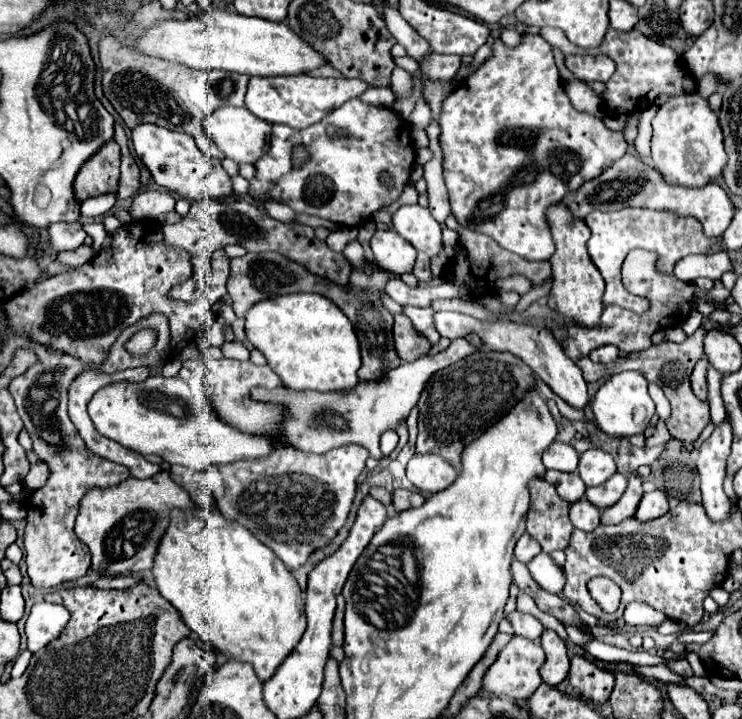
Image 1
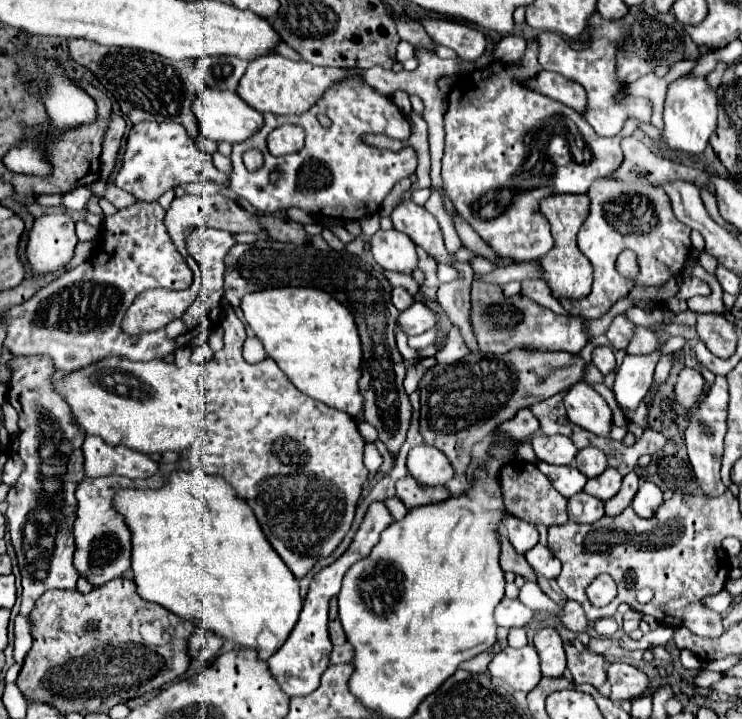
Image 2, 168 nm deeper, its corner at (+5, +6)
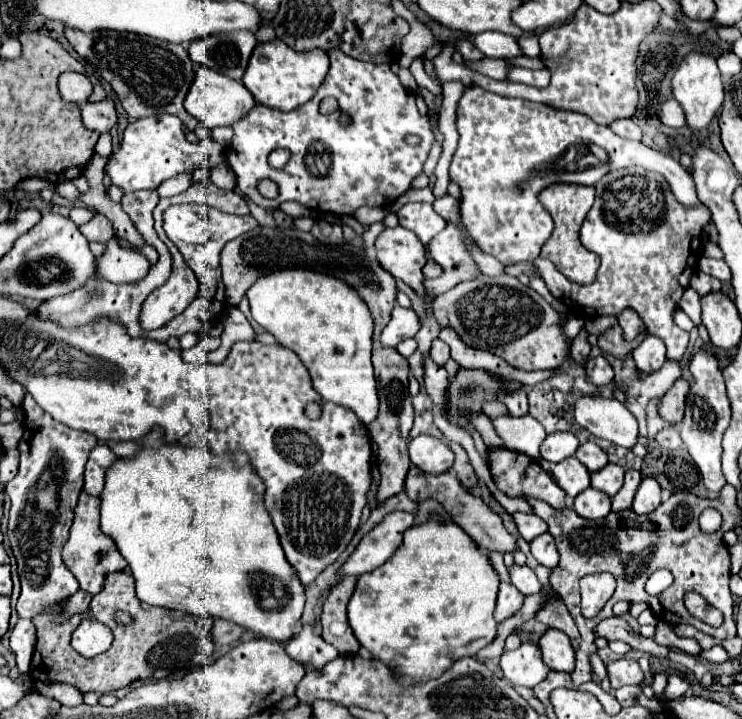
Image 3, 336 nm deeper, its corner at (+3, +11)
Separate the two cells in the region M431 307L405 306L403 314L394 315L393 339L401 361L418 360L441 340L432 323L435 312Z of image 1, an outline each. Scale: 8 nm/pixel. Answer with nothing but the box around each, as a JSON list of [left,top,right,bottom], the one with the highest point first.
[[403,305,442,346],[393,314,432,362]]

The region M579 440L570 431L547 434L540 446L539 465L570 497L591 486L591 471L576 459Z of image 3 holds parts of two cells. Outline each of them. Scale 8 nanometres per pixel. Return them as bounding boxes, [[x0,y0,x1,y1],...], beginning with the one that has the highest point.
[[540,431,579,463],[539,456,591,497]]

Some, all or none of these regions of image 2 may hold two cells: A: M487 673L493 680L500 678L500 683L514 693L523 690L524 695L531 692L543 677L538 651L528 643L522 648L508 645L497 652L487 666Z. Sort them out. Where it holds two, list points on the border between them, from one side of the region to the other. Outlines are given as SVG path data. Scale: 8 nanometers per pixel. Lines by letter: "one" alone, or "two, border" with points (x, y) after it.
A: one

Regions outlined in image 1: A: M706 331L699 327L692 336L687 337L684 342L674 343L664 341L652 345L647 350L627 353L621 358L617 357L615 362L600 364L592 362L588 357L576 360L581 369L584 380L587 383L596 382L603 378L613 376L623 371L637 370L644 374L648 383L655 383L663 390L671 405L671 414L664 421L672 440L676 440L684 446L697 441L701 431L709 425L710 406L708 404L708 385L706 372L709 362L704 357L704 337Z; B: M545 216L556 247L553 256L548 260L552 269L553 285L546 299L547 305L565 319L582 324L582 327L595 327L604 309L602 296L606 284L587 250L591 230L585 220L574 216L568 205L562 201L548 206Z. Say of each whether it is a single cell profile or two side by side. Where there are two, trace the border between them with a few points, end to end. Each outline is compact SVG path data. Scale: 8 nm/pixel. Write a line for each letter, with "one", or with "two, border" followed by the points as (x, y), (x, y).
A: two, border (704, 357), (694, 365), (689, 382), (691, 391), (700, 400), (707, 402)
B: one

